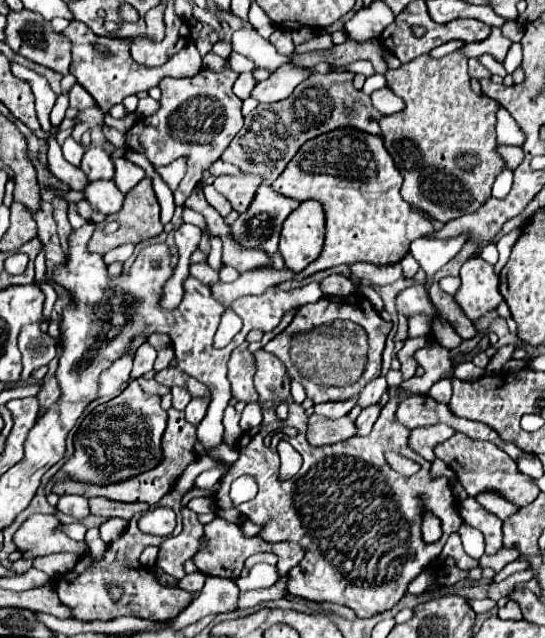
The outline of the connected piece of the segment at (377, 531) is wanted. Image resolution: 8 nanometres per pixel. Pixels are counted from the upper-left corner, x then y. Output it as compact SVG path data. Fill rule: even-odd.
M263 348L255 352L255 360L257 374L253 382L259 394L263 422L239 438L239 460L225 464L219 490L213 496L217 508L233 508L229 498L231 482L243 474L251 474L257 480L259 494L251 502L239 504L237 510L261 526L259 538L265 542L289 540L301 544L305 550L305 558L287 574L289 594L305 600L311 600L311 596L327 596L323 600L349 604L359 618L391 610L407 592L409 582L441 554L449 534L457 532L464 522L457 508L458 499L449 490L449 480L433 478L431 462L411 452L407 446L409 430L393 420L395 400L385 404L369 436L355 436L331 446L311 446L305 438L307 416L301 404L295 404L289 394L291 380L283 362ZM279 404L289 406L287 420L277 418ZM285 424L299 430L299 436L291 438L291 444L303 456L303 466L293 478L279 480L279 454L275 448L265 448L263 438ZM387 450L419 462L421 472L409 478L401 476L385 460ZM421 506L443 522L443 536L429 546L421 538Z

